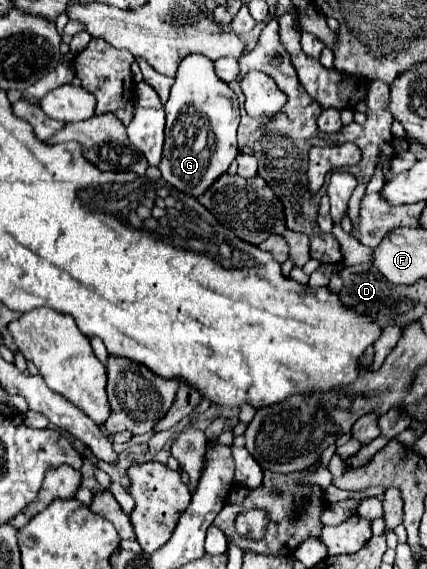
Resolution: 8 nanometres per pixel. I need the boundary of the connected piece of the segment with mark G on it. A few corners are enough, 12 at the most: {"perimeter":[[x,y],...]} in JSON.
{"perimeter":[[199,54],[165,104],[161,178],[199,198],[237,150],[239,102]]}

